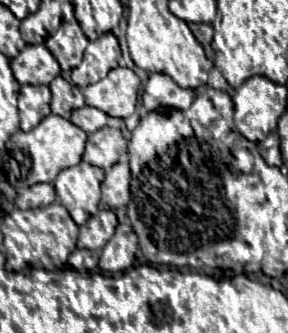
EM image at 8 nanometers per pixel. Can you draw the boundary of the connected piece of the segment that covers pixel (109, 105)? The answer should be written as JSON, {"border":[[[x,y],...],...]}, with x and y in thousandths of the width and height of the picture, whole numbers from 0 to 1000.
{"border":[[[413,183],[410,201],[385,207],[378,225],[372,225],[365,237],[351,237],[344,249],[313,249],[302,255],[302,246],[295,234],[274,246],[274,255],[264,255],[247,240],[253,255],[288,273],[288,285],[295,297],[302,297],[302,315],[309,315],[309,321],[337,321],[337,327],[351,327],[358,339],[372,339],[372,345],[385,345],[385,351],[420,351],[451,393],[462,393],[483,372],[483,363],[510,345],[514,333],[497,324],[497,318],[476,318],[503,255],[493,255],[483,228],[469,225],[455,207],[417,201]]]}

